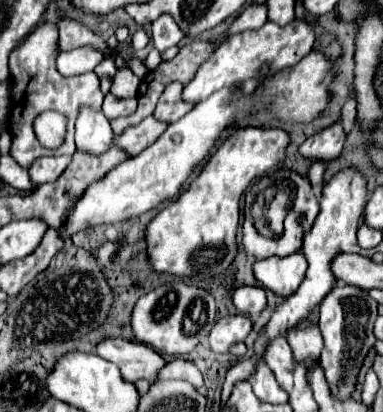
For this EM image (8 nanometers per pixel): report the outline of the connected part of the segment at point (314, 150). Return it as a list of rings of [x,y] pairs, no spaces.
[[[335,123],[335,125],[327,127],[325,131],[311,135],[311,137],[299,147],[299,153],[301,153],[305,159],[325,161],[325,163],[327,163],[327,161],[339,157],[341,149],[343,149],[343,143],[345,143],[343,127],[341,127],[341,123]]]

